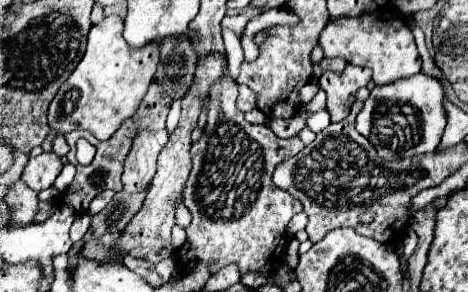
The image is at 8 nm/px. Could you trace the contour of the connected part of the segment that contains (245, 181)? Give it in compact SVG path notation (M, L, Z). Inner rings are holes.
M223 71L223 75L211 85L207 95L207 125L203 129L203 137L193 143L191 157L193 157L193 169L187 179L187 187L183 193L183 203L191 211L191 225L187 227L187 241L179 249L179 271L187 275L197 263L211 263L213 273L217 273L221 267L229 263L237 263L241 273L247 271L261 271L265 275L275 273L283 263L283 251L287 245L287 223L291 217L299 211L303 211L301 201L297 201L287 191L281 191L273 185L271 177L275 167L281 161L287 161L295 157L305 143L299 139L299 135L289 139L279 139L267 125L253 125L245 121L243 111L235 105L235 79L229 75L229 71Z

